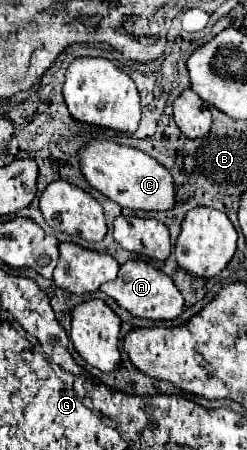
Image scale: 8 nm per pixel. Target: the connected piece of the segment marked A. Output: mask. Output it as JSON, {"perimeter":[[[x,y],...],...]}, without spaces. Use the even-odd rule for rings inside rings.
{"perimeter":[[[126,261],[120,271],[118,277],[114,281],[108,281],[100,287],[108,297],[112,297],[122,309],[130,311],[134,317],[142,317],[142,319],[152,319],[152,321],[172,321],[176,317],[182,315],[184,311],[184,297],[180,295],[180,291],[176,289],[174,281],[158,271],[156,267],[152,267],[146,261]]]}

